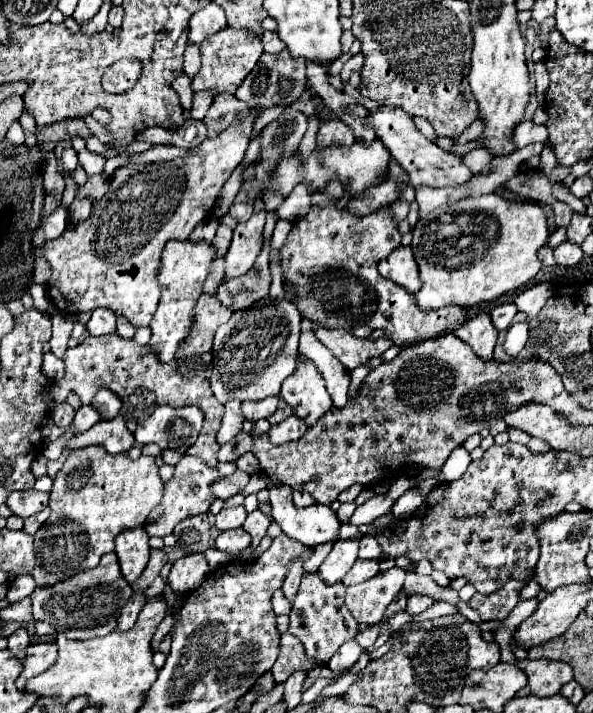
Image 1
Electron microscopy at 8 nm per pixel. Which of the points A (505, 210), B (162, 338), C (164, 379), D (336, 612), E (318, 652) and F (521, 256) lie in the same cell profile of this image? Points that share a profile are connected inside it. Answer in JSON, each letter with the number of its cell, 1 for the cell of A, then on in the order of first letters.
{"A":1,"B":2,"C":3,"D":4,"E":4,"F":1}

